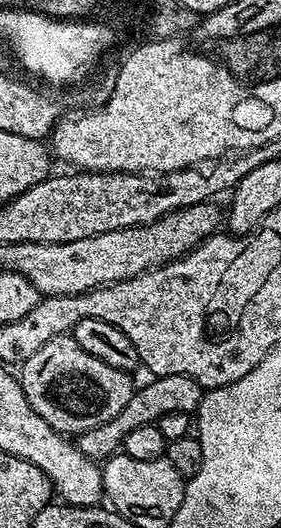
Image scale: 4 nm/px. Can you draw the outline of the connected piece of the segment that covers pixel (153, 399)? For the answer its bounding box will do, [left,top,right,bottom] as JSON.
[76,375,203,463]

